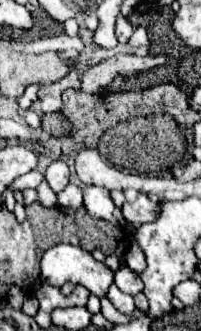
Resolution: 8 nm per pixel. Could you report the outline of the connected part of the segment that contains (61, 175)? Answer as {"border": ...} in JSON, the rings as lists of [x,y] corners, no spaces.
{"border":[[[62,159],[52,161],[52,163],[48,165],[48,169],[46,169],[46,181],[48,181],[48,185],[50,185],[56,193],[60,193],[60,191],[68,185],[68,181],[70,181],[68,165],[66,165]]]}

